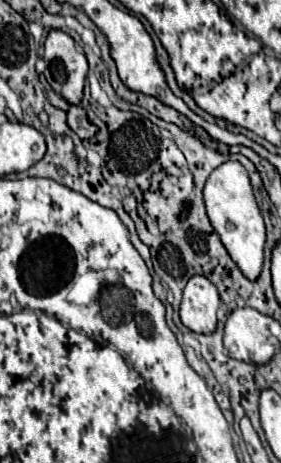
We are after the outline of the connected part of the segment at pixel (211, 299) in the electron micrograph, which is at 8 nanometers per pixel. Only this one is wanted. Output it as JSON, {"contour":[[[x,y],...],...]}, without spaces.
{"contour":[[[193,275],[183,289],[181,323],[195,333],[213,333],[219,307],[215,285],[203,275]]]}

